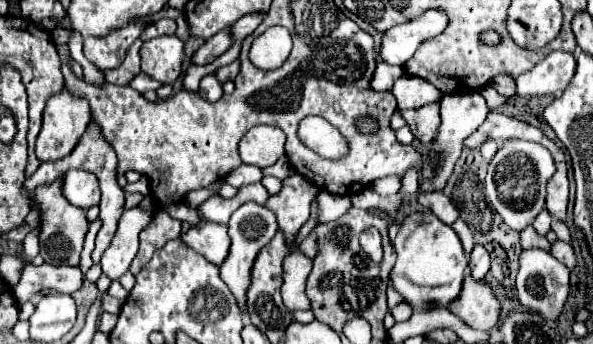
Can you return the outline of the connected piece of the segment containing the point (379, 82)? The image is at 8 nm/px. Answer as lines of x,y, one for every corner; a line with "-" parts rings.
382,61
377,62
373,79
370,82
371,90
375,92
391,90
395,81
403,75
404,69
402,66
387,65
387,63

